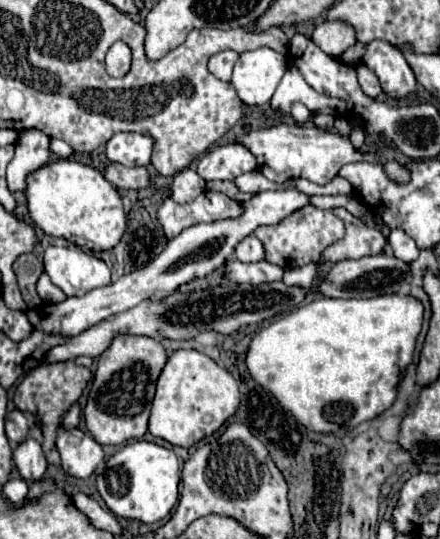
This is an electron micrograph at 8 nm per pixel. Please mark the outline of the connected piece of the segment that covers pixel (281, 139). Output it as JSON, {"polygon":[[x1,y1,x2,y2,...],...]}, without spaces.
{"polygon":[[279,123,265,129,249,129,243,133,239,143,255,155,257,171,261,171,269,181,275,183,283,183,295,177,305,177,317,185,323,185,331,181,339,173,339,169,347,163,375,161,373,151,361,153,351,145,349,137,339,137,339,133,331,133,315,125,309,125,309,131,307,127,287,125,287,123]]}

